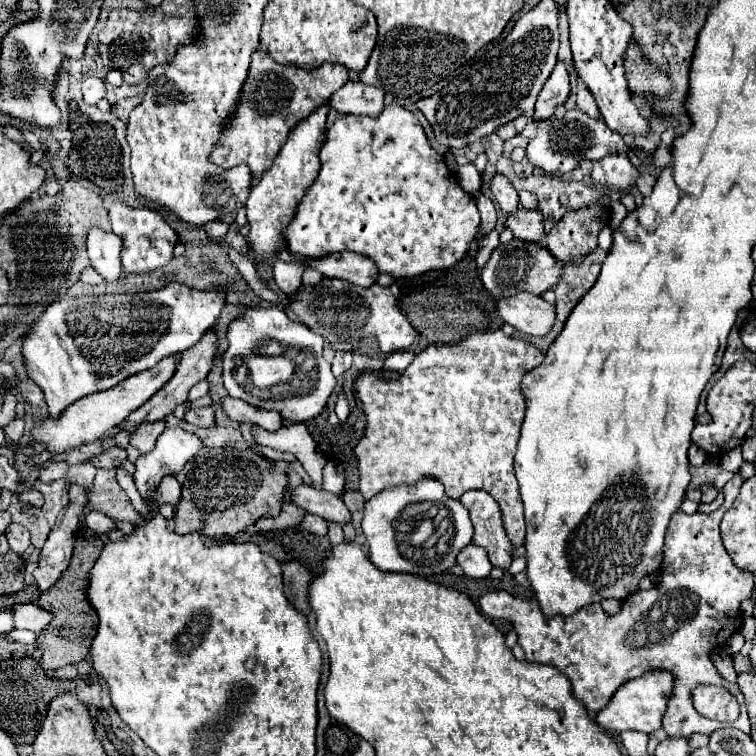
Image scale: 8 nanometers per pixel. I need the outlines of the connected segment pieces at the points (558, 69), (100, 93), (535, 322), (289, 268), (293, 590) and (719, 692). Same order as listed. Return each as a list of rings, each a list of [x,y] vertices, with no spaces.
[[[557,62],[551,76],[547,78],[543,90],[537,96],[537,104],[535,104],[535,114],[541,120],[547,120],[553,116],[553,110],[557,104],[563,104],[569,96],[569,74],[565,68],[565,62]]]
[[[95,78],[95,80],[83,80],[83,98],[87,104],[97,104],[101,98],[105,98],[107,94],[107,88],[105,88],[105,82]]]
[[[517,292],[511,298],[497,300],[495,314],[523,334],[543,336],[553,326],[555,306],[531,292]]]
[[[277,260],[273,266],[273,280],[285,294],[293,294],[299,288],[301,274],[303,274],[303,266],[297,264],[285,264]]]
[[[289,560],[281,564],[283,570],[283,582],[285,582],[285,596],[287,600],[293,604],[295,610],[309,614],[311,608],[307,604],[307,590],[309,590],[309,582],[311,576],[309,572],[297,562],[297,560]]]
[[[697,686],[693,702],[699,714],[719,722],[733,722],[739,716],[737,700],[721,686]]]

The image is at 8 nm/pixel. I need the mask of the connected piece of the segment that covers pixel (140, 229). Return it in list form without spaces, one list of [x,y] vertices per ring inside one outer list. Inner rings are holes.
[[[113,204],[109,208],[109,222],[111,230],[123,238],[123,274],[147,274],[165,266],[173,258],[173,246],[179,238],[159,212],[151,208],[131,208],[125,204]]]

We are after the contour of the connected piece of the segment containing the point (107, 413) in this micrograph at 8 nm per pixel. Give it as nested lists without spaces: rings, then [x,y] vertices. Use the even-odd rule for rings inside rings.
[[[169,356],[169,358],[161,360],[155,368],[145,370],[145,372],[141,372],[137,376],[129,376],[129,380],[125,380],[123,384],[117,384],[111,390],[103,390],[103,392],[97,392],[97,394],[91,394],[87,398],[81,398],[81,400],[73,402],[69,408],[65,408],[65,412],[59,418],[47,416],[47,418],[39,420],[37,426],[31,430],[31,436],[33,436],[35,442],[45,444],[47,452],[51,454],[51,462],[39,470],[39,480],[45,482],[45,484],[51,484],[51,482],[63,478],[67,474],[69,464],[63,462],[63,460],[59,460],[59,456],[67,454],[73,448],[79,448],[83,444],[95,442],[101,436],[105,436],[105,432],[109,432],[111,428],[121,426],[125,422],[125,418],[133,410],[137,410],[139,406],[143,406],[173,376],[175,366],[177,366],[175,356]]]

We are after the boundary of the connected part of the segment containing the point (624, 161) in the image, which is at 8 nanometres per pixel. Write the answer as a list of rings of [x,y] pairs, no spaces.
[[[609,154],[593,162],[591,182],[593,186],[605,186],[615,192],[629,192],[635,186],[639,172],[629,162],[627,154]]]

